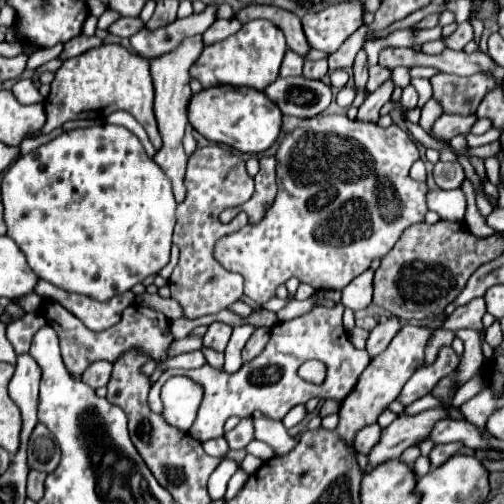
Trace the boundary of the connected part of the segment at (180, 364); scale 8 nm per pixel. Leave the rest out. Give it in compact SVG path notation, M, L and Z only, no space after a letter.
M191 351L191 353L183 353L183 355L177 355L169 361L159 363L155 372L151 377L151 386L159 379L160 372L164 372L169 368L183 368L183 369L193 369L193 367L201 367L205 365L205 357L201 351Z

